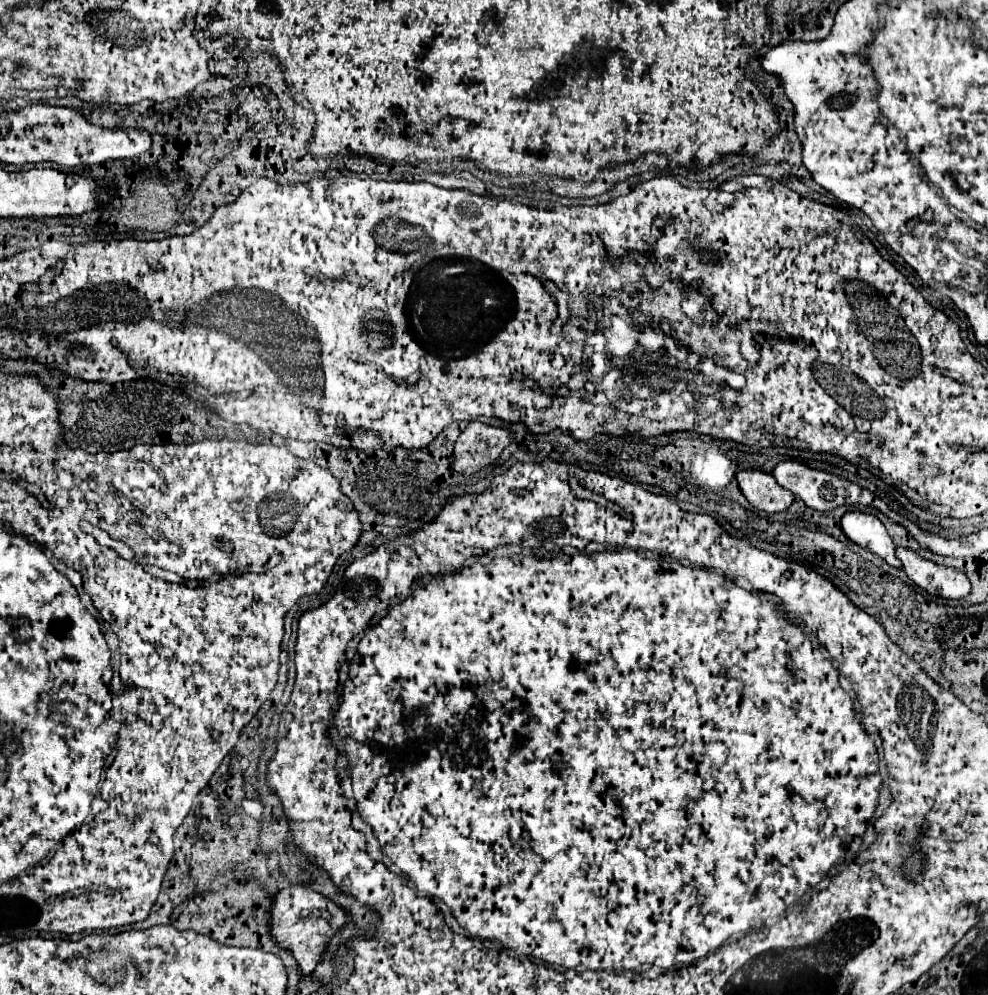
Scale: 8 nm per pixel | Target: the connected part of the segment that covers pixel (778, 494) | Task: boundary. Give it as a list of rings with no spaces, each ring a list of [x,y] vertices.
[[[740,471],[736,475],[738,487],[744,497],[760,511],[780,513],[794,503],[788,489],[780,489],[776,479],[762,471]]]

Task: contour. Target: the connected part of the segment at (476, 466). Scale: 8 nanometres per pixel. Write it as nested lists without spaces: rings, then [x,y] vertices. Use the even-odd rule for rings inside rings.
[[[472,421],[460,433],[454,445],[452,471],[460,475],[474,475],[484,467],[494,465],[510,443],[510,431],[480,421]]]

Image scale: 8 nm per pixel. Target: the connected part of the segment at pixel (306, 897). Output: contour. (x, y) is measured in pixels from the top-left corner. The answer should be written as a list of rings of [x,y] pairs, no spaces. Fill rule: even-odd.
[[[290,885],[274,897],[270,933],[280,943],[280,947],[288,949],[296,957],[296,961],[302,969],[302,975],[310,975],[316,969],[328,943],[332,941],[336,931],[340,931],[344,927],[348,917],[350,917],[350,913],[346,909],[338,907],[334,901],[324,897],[322,893],[310,891],[302,885]]]

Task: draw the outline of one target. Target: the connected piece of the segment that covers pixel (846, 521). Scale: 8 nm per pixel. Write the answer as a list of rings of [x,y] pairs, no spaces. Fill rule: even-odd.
[[[848,511],[840,521],[842,533],[856,545],[872,551],[882,557],[888,565],[900,569],[900,561],[894,555],[894,543],[886,533],[886,527],[874,515],[866,515],[860,511]]]

